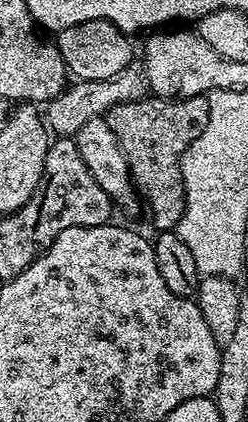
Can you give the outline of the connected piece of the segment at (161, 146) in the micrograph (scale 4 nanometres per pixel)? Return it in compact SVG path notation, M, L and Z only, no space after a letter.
M145 96L136 102L118 104L106 115L110 132L118 136L118 144L128 157L132 182L141 199L146 200L146 214L152 217L157 231L176 230L182 220L184 205L183 176L180 161L187 148L194 144L207 122L207 97L157 98Z

